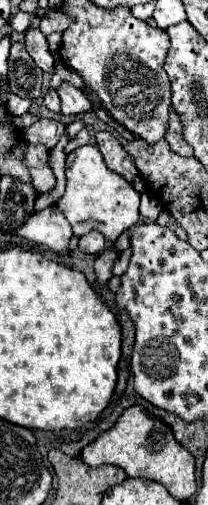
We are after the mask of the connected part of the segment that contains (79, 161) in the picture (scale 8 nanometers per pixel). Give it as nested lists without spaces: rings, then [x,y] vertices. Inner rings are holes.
[[[82,145],[66,157],[66,191],[58,199],[56,207],[74,227],[76,235],[84,235],[92,229],[100,231],[108,241],[116,241],[126,229],[138,223],[140,195],[124,177],[112,173],[102,159],[102,153],[94,145]]]

